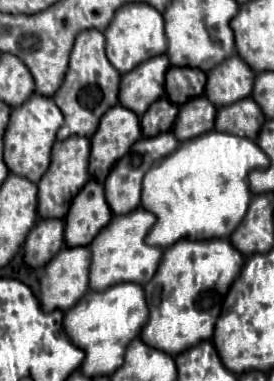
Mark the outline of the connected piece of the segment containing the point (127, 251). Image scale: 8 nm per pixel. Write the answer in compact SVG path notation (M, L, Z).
M137 207L129 215L117 215L109 221L107 227L103 227L89 245L93 261L91 261L91 273L89 273L89 287L93 291L103 291L105 287L111 287L113 283L133 281L139 285L149 283L149 279L157 271L157 263L161 261L163 249L161 247L149 247L145 243L147 231L153 227L155 215L145 211L143 207Z

